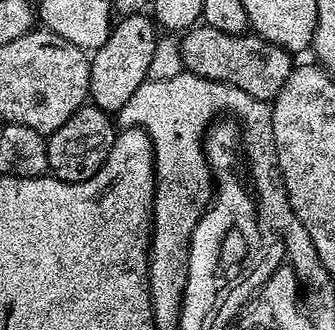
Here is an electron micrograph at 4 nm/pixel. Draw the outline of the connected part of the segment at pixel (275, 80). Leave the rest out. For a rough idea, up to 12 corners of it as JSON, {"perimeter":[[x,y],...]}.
{"perimeter":[[197,25],[183,32],[187,74],[265,101],[294,66],[255,33]]}

